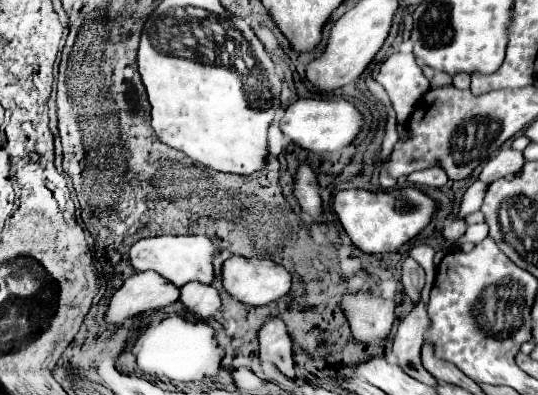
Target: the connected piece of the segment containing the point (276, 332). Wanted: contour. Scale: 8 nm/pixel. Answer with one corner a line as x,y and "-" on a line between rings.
267,319
261,333
259,333
259,357
261,361
269,361
275,365
283,375
295,377
293,371
293,357
291,357
291,337
285,325
279,319

